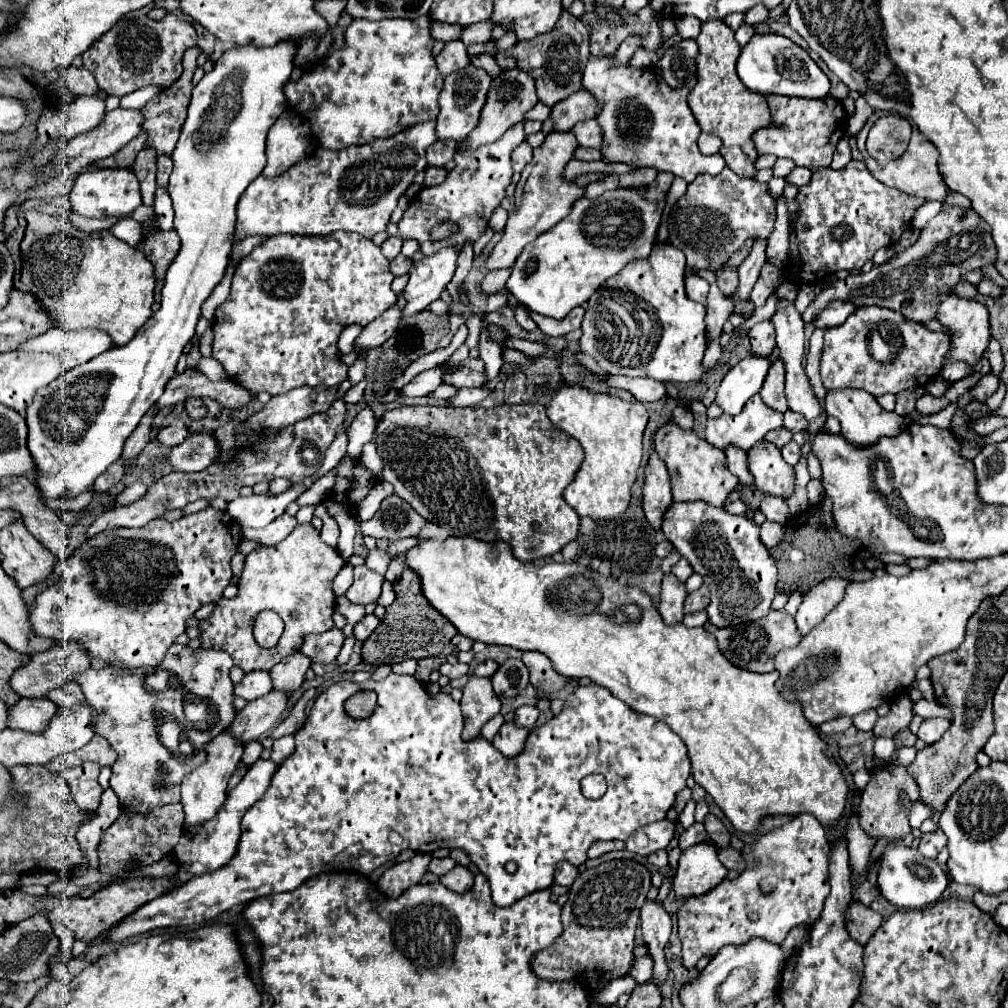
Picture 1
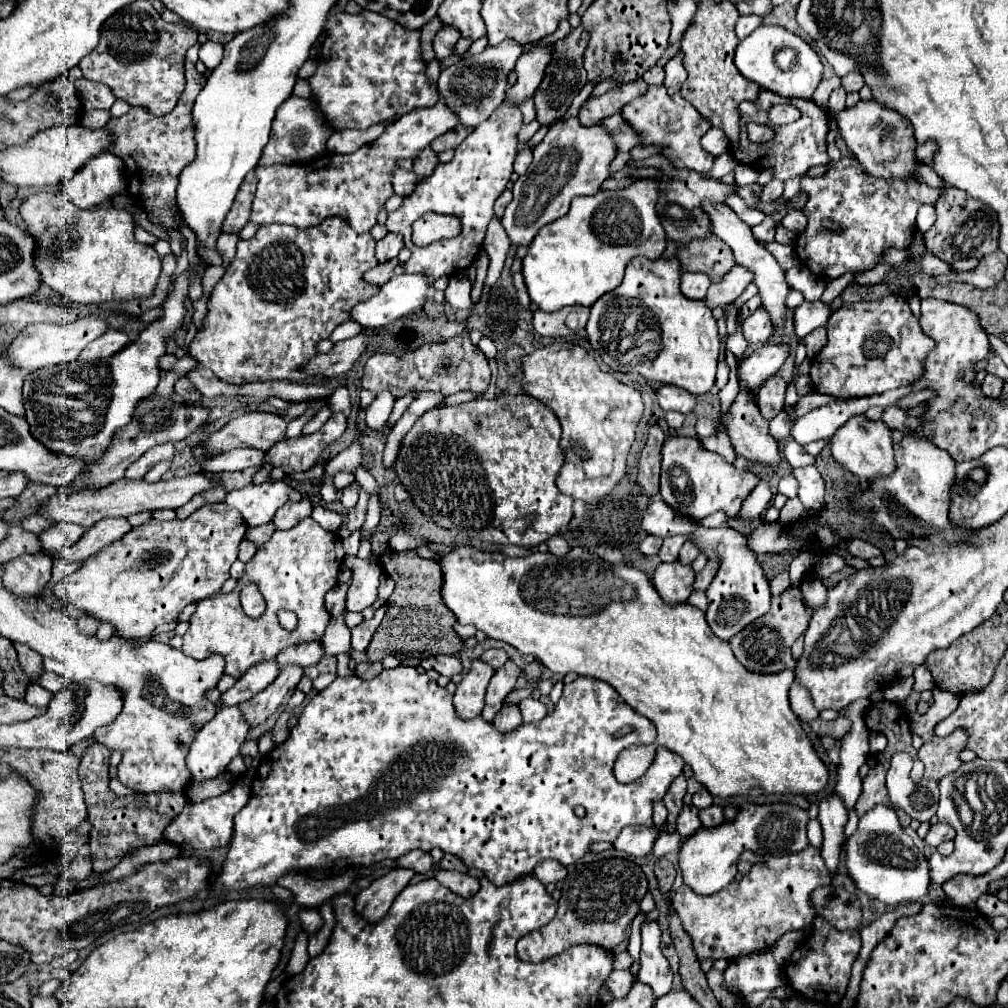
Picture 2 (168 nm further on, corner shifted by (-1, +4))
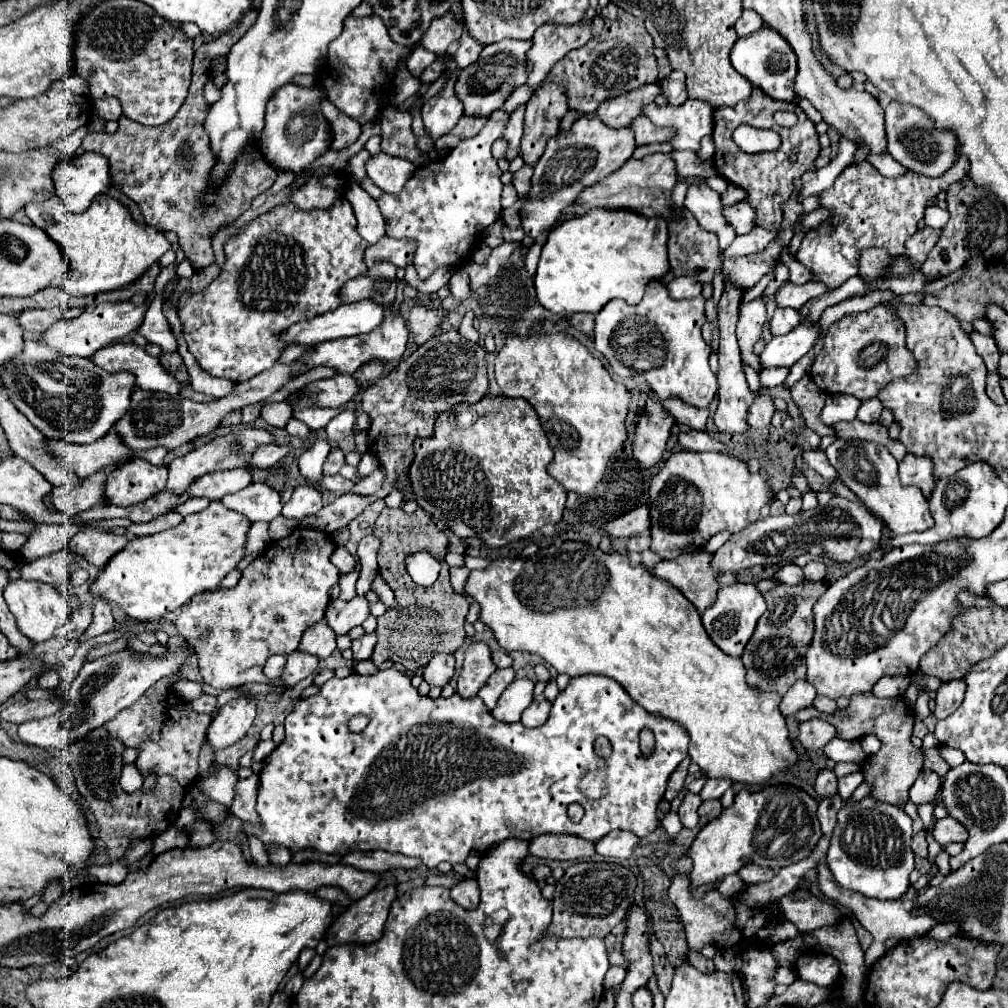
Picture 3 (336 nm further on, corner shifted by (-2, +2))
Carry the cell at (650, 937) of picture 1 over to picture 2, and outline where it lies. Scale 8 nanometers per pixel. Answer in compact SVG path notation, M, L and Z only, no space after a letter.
M658 920L642 924L642 952L638 980L652 986L656 998L672 990L670 962L662 954L662 930Z

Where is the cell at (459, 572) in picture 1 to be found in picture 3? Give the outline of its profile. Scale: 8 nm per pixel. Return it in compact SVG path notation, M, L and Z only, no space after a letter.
M563 542L561 546L543 548L539 560L535 560L535 558L517 558L517 560L499 558L499 560L493 560L485 570L473 570L469 574L465 590L467 590L467 596L471 596L475 602L481 604L479 620L483 624L487 624L495 632L495 638L497 638L499 646L505 648L507 652L525 650L525 652L531 652L531 654L539 654L559 674L567 674L567 676L581 676L581 674L603 674L603 676L609 676L609 678L617 680L627 690L627 694L637 704L641 704L647 712L661 714L661 716L665 716L669 720L679 722L689 732L689 736L691 736L691 742L689 742L691 762L699 764L699 768L709 778L729 778L733 782L765 784L773 774L777 774L781 770L787 770L789 766L793 766L797 762L797 754L795 754L795 750L791 746L789 732L787 732L787 726L785 726L785 718L779 712L781 696L775 694L775 692L773 694L765 694L765 692L757 692L757 690L749 688L749 684L745 682L745 668L743 668L741 658L733 658L733 656L723 654L711 642L711 638L707 636L707 632L705 632L705 628L701 624L701 616L695 610L695 606L673 584L655 578L643 566L631 566L627 556L623 556L619 552L607 554L607 552L601 552L599 548L589 548L589 546L579 544L579 542Z

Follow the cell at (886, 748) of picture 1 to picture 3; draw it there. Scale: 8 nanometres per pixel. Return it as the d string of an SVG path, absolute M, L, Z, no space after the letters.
M869 734L869 736L863 736L863 738L859 740L859 742L861 742L861 748L863 748L863 752L865 752L867 756L871 756L871 754L875 754L875 752L877 752L877 750L881 748L881 744L879 744L879 740L877 740L875 736L871 736L871 734Z

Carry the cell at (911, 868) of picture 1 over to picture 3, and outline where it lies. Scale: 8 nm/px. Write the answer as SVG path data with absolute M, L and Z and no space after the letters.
M865 796L855 804L845 804L837 812L837 826L825 856L835 882L867 898L895 900L909 888L909 874L915 870L911 852L911 818L895 804L885 804Z

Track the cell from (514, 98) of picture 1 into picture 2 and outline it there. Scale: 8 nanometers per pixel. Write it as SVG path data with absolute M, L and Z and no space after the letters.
M538 46L528 54L522 54L516 62L516 84L508 86L504 102L520 106L526 98L534 96L534 90L542 82L542 74L546 64L550 62L550 46Z

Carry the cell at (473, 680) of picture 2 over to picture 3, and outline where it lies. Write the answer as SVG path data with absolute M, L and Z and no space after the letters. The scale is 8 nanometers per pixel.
M471 642L465 650L463 670L457 678L457 692L463 698L471 698L485 684L485 680L497 670L491 660L491 650L485 642Z

